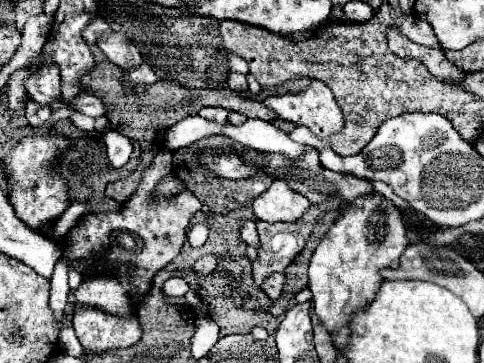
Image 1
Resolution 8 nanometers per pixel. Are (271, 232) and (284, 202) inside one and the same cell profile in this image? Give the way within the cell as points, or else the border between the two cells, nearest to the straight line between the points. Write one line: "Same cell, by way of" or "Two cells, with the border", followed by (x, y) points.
Two cells, with the border (257, 220), (265, 221), (268, 223), (299, 222), (300, 217), (308, 210), (308, 207), (311, 207), (311, 204)

